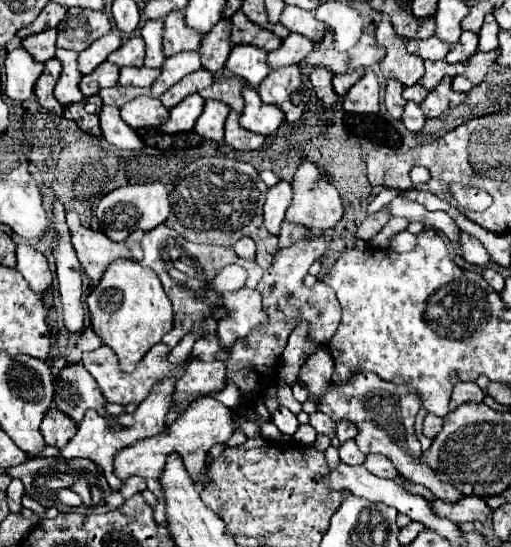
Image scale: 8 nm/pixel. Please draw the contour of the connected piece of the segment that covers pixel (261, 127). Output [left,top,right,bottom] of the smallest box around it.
[240,85,284,135]

